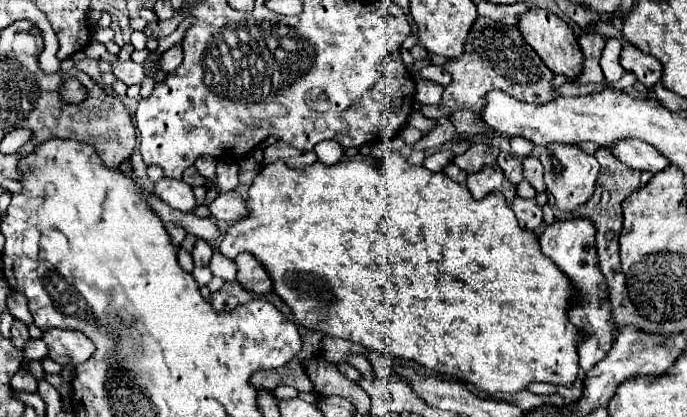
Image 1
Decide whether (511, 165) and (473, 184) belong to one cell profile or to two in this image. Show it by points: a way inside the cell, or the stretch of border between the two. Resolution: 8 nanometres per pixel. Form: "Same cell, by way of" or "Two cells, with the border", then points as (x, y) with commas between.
Two cells, with the border (497, 164), (502, 169), (504, 176), (510, 182), (513, 182), (515, 185), (517, 185)

